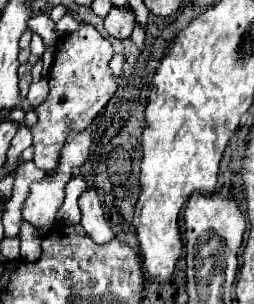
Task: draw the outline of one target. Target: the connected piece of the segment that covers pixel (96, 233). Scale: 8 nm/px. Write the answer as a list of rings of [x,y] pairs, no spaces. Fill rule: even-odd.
[[[91,186],[85,188],[85,192],[79,198],[79,208],[81,208],[81,226],[97,244],[109,242],[115,236],[103,218],[101,200],[99,200],[99,194],[95,192],[95,188],[91,188]]]

